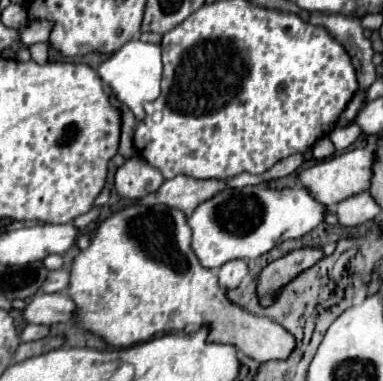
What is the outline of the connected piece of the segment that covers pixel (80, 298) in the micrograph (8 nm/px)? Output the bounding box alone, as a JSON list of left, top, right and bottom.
[66,205,294,363]

